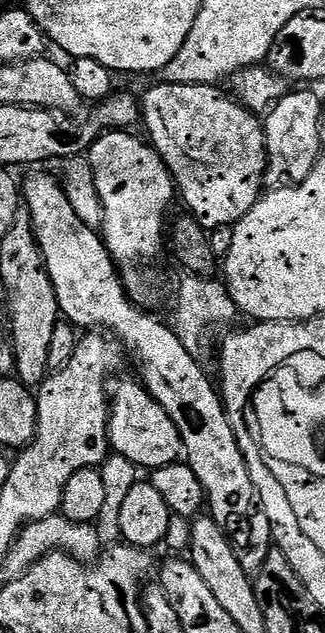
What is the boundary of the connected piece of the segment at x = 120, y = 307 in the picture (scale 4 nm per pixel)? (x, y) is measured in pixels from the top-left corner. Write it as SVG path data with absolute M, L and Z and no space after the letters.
M38 171L35 175L27 177L26 184L24 182L21 184L20 195L24 200L24 208L30 214L32 229L48 277L51 278L51 283L55 287L61 318L78 329L101 329L109 333L122 344L129 358L131 355L138 362L138 371L142 374L140 376L142 386L163 406L164 412L168 413L168 417L179 430L185 462L189 463L192 473L200 477L200 485L204 485L210 518L216 521L216 525L220 525L220 529L224 529L240 565L244 565L246 571L256 573L261 569L268 553L272 550L272 524L260 506L258 487L248 473L244 453L236 441L236 433L232 429L230 418L226 415L226 407L222 403L222 396L215 380L213 378L210 380L206 376L205 369L202 368L205 366L199 360L194 359L192 353L188 353L188 349L184 349L184 341L180 341L180 337L169 322L161 323L156 316L141 311L130 300L129 293L131 292L114 258L102 242L101 234L95 228L84 225L84 221L80 221L76 209L72 209L72 201L68 201L65 186L57 178L55 179Z

